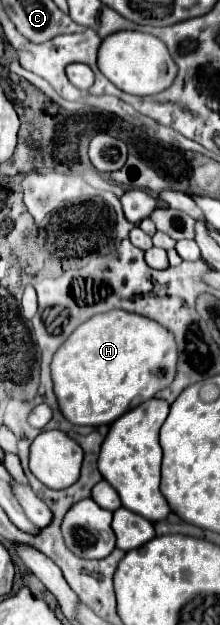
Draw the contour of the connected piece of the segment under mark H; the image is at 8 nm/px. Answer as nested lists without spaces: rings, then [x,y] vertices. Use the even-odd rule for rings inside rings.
[[[108,311],[94,315],[70,335],[54,353],[50,369],[58,407],[72,425],[110,425],[138,401],[152,399],[156,391],[172,383],[176,373],[176,343],[172,335],[168,335],[168,331],[164,331],[164,327],[152,319],[128,311]]]

